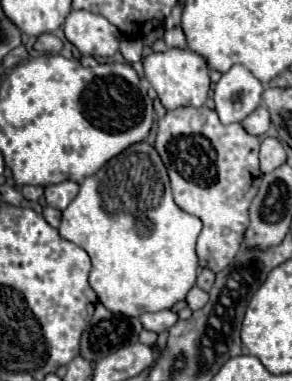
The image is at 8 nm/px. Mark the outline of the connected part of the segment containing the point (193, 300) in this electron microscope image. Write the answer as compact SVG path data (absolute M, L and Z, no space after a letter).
M193 287L187 295L187 305L195 311L195 309L201 309L205 303L207 303L207 293L201 291L199 287Z

